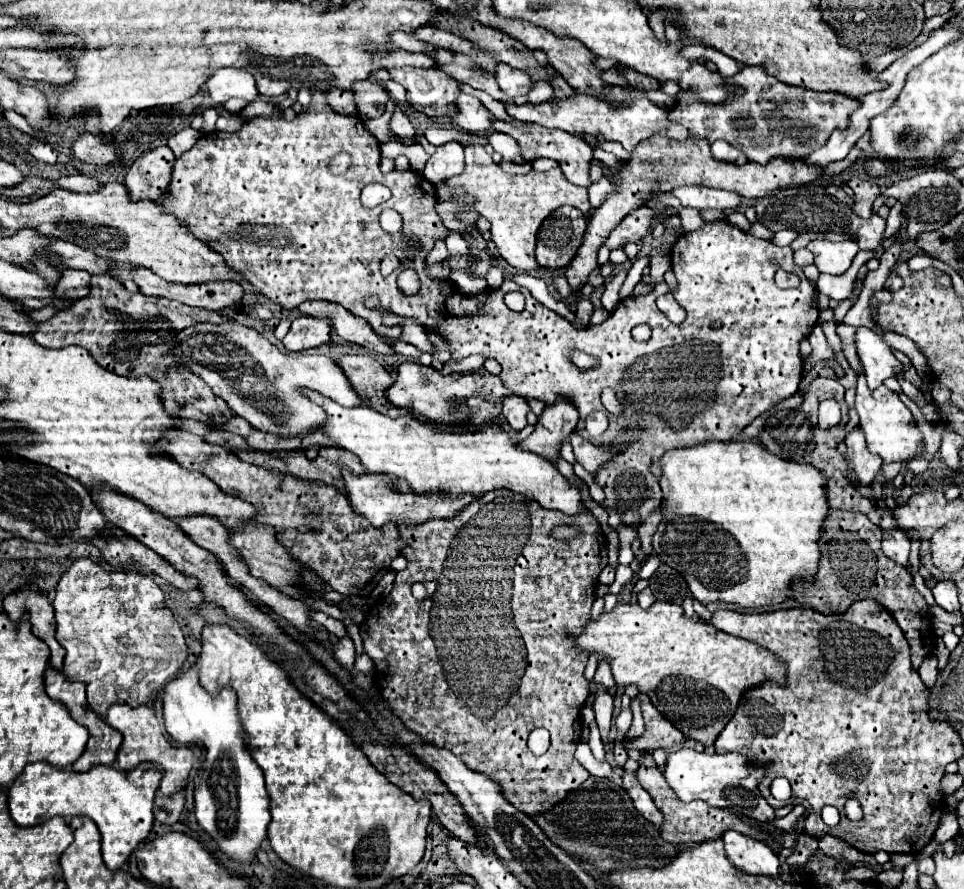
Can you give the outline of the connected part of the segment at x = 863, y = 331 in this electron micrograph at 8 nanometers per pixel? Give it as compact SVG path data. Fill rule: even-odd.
M868 327L856 329L856 347L870 389L876 389L878 385L882 385L884 379L894 377L904 367L894 357L892 347L882 339L882 335Z

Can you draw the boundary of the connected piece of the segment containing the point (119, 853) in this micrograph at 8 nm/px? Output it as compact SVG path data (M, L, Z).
M36 761L28 763L8 789L8 807L18 827L34 827L56 815L66 821L70 817L90 817L102 835L106 867L118 871L152 829L152 805L160 781L162 771L152 763L140 763L132 771L100 765L86 773L76 773L72 769L56 769L46 761Z

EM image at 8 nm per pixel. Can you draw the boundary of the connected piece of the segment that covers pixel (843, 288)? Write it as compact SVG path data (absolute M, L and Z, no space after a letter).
M858 251L858 255L854 257L850 269L838 277L834 275L828 275L828 273L820 273L820 279L818 279L818 291L832 297L832 299L846 299L850 293L852 293L852 285L856 281L856 275L858 275L858 269L874 257L876 251Z

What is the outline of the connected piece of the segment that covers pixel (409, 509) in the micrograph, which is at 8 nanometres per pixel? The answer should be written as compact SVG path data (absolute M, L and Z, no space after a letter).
M344 469L344 483L346 483L346 497L352 505L352 509L366 517L372 525L382 527L388 521L394 523L422 523L428 519L446 519L446 517L454 517L464 505L472 503L476 497L472 495L462 495L456 499L440 499L438 495L416 495L410 489L394 489L392 481L388 477L380 477L380 475L364 475L364 477L356 477L356 473L348 473L348 469Z

